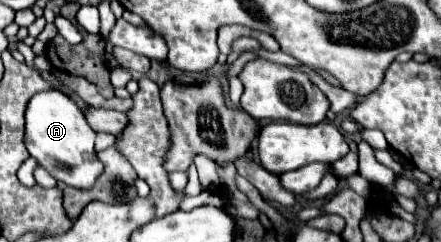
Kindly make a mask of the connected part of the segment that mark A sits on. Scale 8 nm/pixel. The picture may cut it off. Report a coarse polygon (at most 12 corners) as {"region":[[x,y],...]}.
{"region":[[62,91],[26,109],[24,143],[40,167],[76,189],[104,165],[96,133]]}

